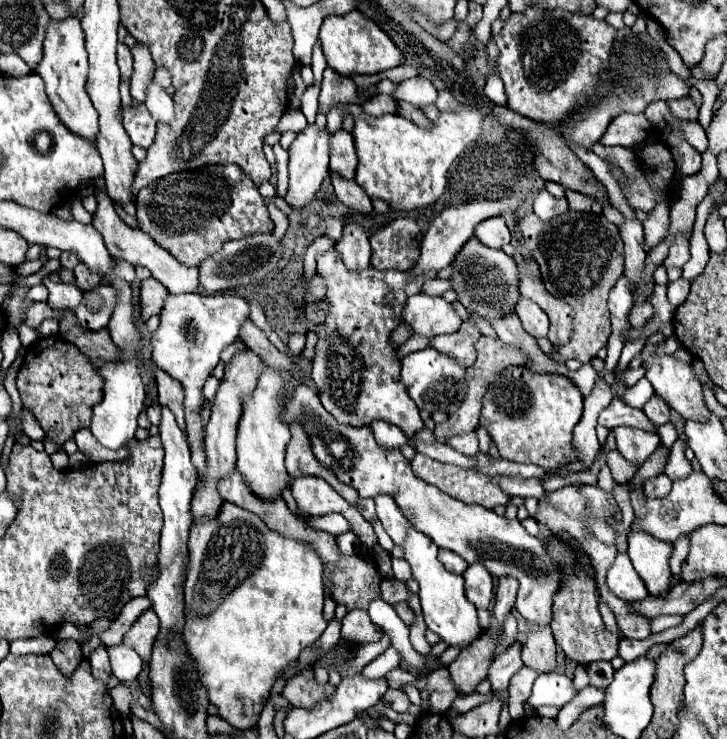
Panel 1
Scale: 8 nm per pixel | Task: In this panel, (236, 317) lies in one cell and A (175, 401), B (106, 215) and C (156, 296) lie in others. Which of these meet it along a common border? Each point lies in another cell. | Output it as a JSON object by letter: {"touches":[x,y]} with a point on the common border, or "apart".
{"A":{"touches":[181,388]},"B":{"touches":[185,292]},"C":{"touches":[163,303]}}

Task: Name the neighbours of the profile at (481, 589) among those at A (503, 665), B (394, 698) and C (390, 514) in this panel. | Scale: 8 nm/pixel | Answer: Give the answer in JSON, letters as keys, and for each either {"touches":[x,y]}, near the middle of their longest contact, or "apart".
{"A":"apart","B":"apart","C":"apart"}

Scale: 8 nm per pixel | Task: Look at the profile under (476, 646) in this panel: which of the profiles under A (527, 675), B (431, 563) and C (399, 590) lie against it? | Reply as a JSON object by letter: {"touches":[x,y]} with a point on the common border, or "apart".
{"A":"apart","B":{"touches":[470,642]},"C":"apart"}

